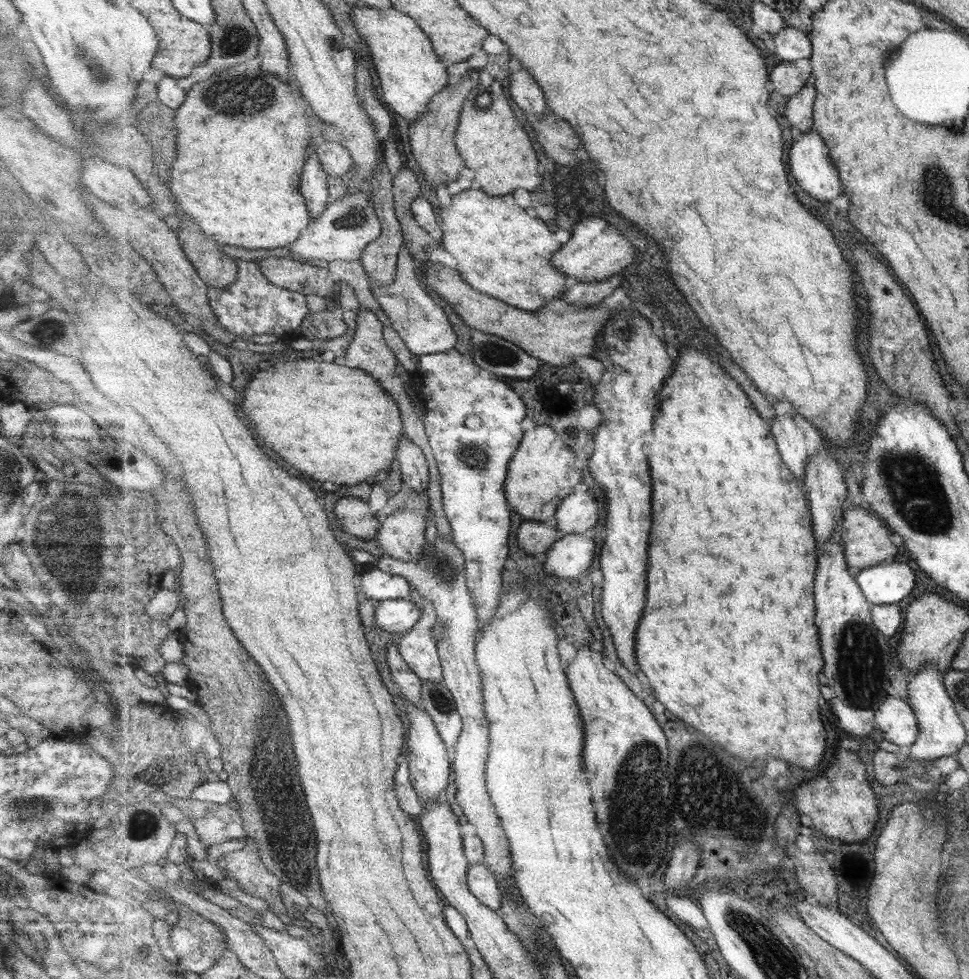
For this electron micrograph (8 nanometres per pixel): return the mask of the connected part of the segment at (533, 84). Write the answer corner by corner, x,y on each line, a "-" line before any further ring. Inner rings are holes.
525,68
508,76
510,98
525,114
541,116
547,110
547,99
543,87

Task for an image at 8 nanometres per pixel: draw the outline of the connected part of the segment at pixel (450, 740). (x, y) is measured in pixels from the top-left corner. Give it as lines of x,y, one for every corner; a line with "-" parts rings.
424,681
423,700
420,708
425,709
436,721
437,730
449,748
456,747
464,727
461,713
456,707
453,693
445,682

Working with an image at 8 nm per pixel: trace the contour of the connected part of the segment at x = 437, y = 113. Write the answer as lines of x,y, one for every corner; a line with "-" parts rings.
480,68
471,69
463,74
461,80
449,84
432,98
432,102
428,104
428,111
425,111
420,119
409,122
410,151
433,190
459,179
463,170
467,168
465,159
456,145
456,132
460,124
460,114
464,110
469,93
474,88
481,87
479,70

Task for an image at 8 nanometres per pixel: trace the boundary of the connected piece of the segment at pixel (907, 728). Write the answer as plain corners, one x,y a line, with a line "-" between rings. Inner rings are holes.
889,697
880,705
876,714
877,728
883,739
899,747
913,746
920,735
916,709
899,697

